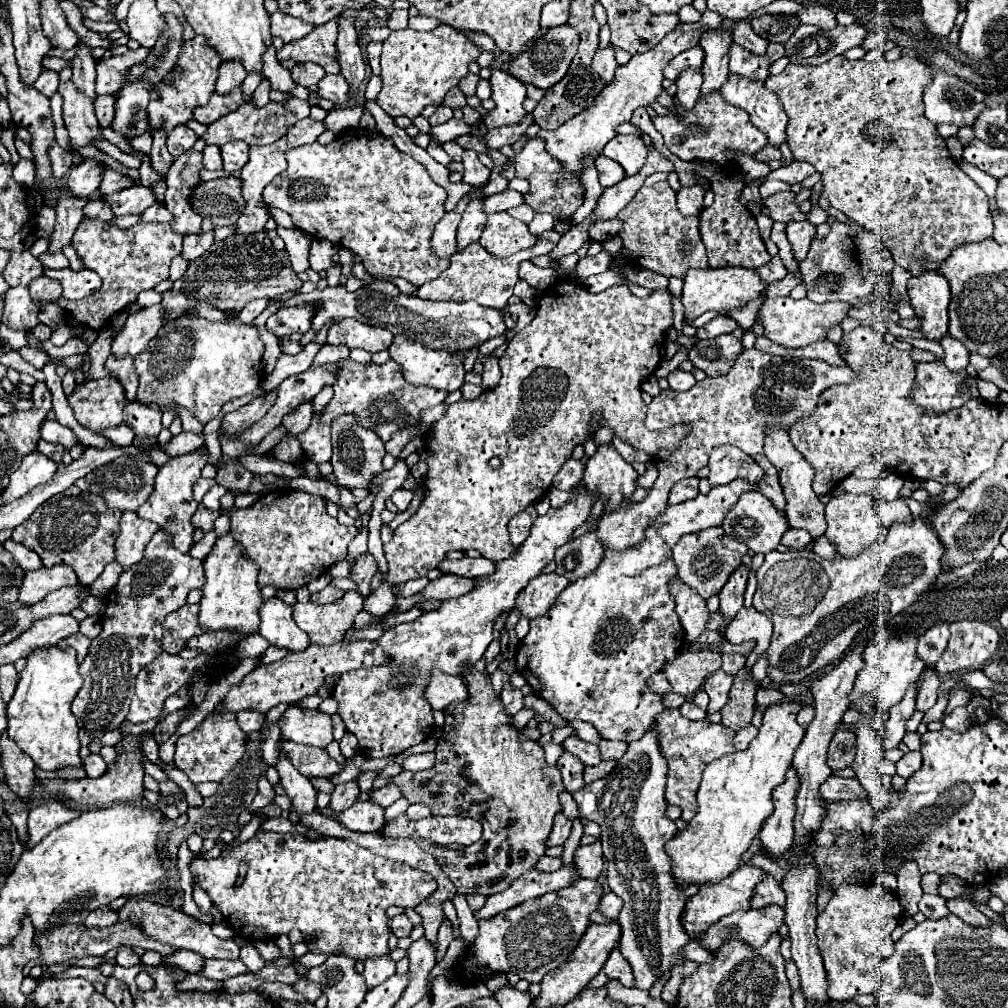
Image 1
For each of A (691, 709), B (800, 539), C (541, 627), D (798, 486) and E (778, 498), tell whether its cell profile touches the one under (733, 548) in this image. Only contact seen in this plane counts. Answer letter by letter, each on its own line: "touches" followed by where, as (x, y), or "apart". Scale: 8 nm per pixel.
A: apart
B: apart
C: touches (679, 540)
D: apart
E: apart

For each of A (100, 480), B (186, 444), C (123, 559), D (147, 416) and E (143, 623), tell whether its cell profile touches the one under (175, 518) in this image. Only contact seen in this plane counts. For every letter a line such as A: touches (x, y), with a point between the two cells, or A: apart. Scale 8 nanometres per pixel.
A: touches (151, 490)
B: touches (183, 454)
C: touches (146, 519)
D: apart
E: touches (171, 541)

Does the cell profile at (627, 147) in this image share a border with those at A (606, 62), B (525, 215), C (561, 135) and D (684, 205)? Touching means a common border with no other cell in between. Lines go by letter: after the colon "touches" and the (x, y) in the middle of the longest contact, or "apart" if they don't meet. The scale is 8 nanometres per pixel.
A: apart
B: apart
C: touches (607, 142)
D: apart

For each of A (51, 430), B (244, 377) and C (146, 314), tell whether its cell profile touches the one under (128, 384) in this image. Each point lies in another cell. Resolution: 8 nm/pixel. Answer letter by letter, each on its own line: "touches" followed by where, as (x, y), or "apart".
A: apart
B: touches (136, 379)
C: touches (122, 357)

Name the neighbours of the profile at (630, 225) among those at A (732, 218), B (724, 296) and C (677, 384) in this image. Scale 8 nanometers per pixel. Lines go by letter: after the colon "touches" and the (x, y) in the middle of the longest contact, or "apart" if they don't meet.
A: touches (702, 241)
B: touches (694, 268)
C: apart

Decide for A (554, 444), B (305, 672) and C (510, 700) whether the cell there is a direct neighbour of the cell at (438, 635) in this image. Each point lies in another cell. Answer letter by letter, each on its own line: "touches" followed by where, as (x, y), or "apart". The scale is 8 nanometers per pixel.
A: touches (508, 556)
B: touches (370, 665)
C: apart

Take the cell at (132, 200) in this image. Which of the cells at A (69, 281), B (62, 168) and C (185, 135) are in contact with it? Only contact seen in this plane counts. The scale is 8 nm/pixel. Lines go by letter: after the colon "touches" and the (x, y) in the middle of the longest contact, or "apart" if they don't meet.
A: apart
B: apart
C: apart

